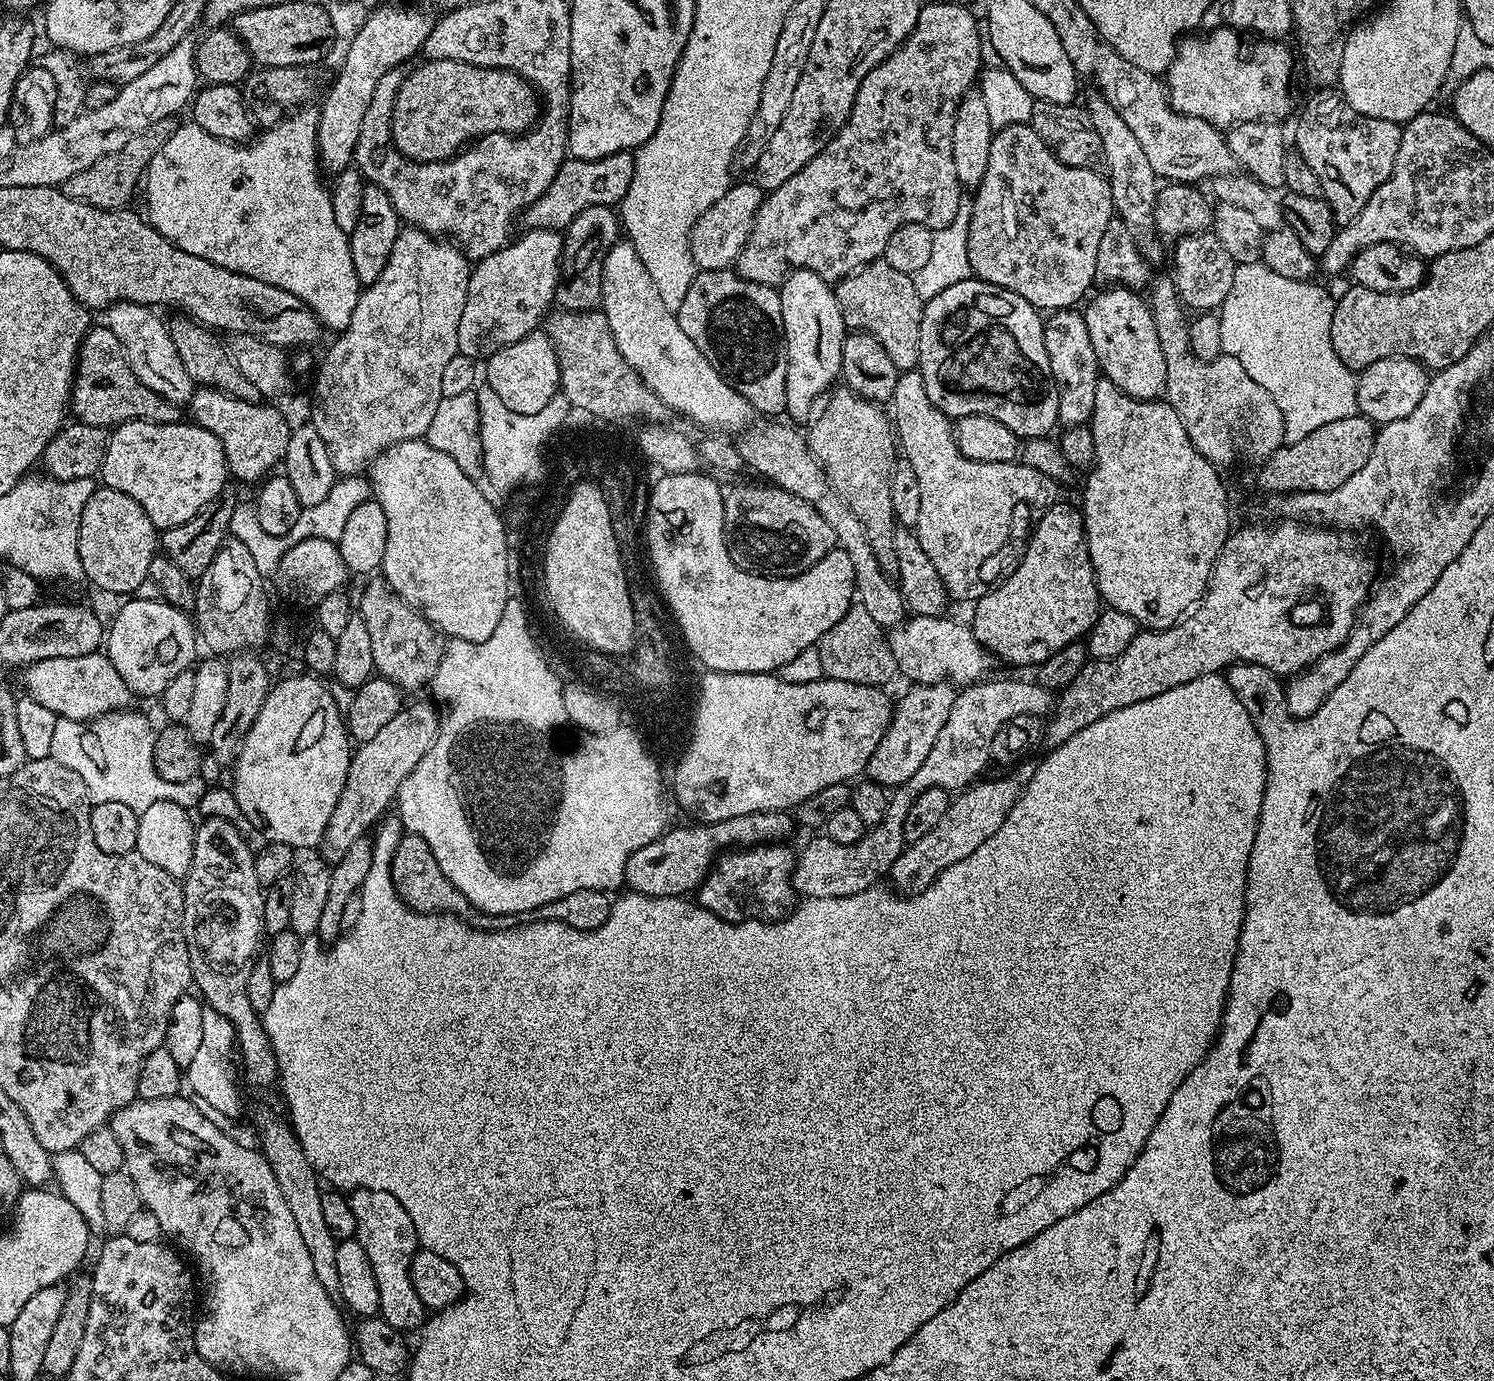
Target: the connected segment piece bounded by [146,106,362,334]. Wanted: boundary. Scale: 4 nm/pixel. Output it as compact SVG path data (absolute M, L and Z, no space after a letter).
M304 106L289 116L292 116L289 120L274 125L261 136L259 133L251 142L219 140L195 126L177 127L146 169L146 216L152 227L174 246L294 294L325 329L333 328L333 333L339 334L350 326L362 285L354 272L354 258L350 258L349 233L334 222L331 191L320 181L322 169L316 154L317 109Z

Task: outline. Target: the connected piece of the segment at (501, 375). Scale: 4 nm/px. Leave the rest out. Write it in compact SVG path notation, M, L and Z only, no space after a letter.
M537 330L526 334L526 338L518 338L518 342L510 342L510 346L502 346L502 350L488 357L486 367L482 376L488 379L487 388L494 390L503 404L517 414L538 414L560 392L558 354L547 331Z

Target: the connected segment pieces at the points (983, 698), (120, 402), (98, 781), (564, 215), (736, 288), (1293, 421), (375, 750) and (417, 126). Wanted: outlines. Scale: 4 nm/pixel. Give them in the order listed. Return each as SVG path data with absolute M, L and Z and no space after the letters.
M985 678L980 681L979 684L970 684L964 687L961 687L956 694L956 701L954 706L950 710L950 718L946 718L946 726L942 726L942 730L938 733L938 738L934 742L934 750L930 750L930 755L926 757L926 762L922 762L922 766L918 766L918 770L914 773L914 778L910 778L908 784L902 784L899 788L895 789L891 793L888 809L886 814L880 822L877 824L871 825L865 831L865 834L862 838L858 838L858 842L853 844L843 844L842 842L834 842L829 838L829 836L823 834L816 834L812 841L805 846L804 849L799 849L797 858L796 858L796 868L792 872L792 887L796 889L797 893L801 897L813 900L814 898L846 898L850 894L858 894L862 890L873 887L877 883L876 880L879 876L887 877L892 871L894 862L899 858L900 853L904 851L906 847L906 841L904 838L904 823L906 822L906 814L908 813L908 808L912 805L912 797L922 794L930 788L946 788L949 790L963 790L973 782L979 781L981 777L985 775L984 767L989 767L992 755L990 754L990 742L994 742L994 734L998 734L998 726L1002 726L1002 722L1010 722L1010 718L1018 718L1018 714L1030 714L1031 716L1038 716L1041 718L1047 717L1050 712L1050 705L1053 703L1054 696L1051 691L1047 688L1040 687L1039 684L1033 682L1031 679L1028 680L992 680L993 678Z
M107 326L89 327L76 358L76 374L72 381L70 412L79 423L111 429L128 420L145 420L155 424L174 424L181 419L181 409L162 394L154 394L150 386L138 382L124 353L122 342L114 338Z
M133 710L109 712L107 716L100 716L97 720L83 721L71 720L61 716L54 722L54 734L50 741L50 758L54 762L62 762L69 770L74 770L82 782L86 782L88 799L92 804L98 802L122 802L130 806L137 814L146 810L146 806L154 806L159 800L173 800L179 804L187 805L188 800L195 801L201 791L202 784L199 779L187 780L181 784L166 782L154 770L154 742L157 729L144 716L139 716Z
M632 152L610 154L601 160L565 159L564 164L554 174L554 182L530 207L524 209L522 221L524 228L551 228L563 230L582 210L590 206L606 206L612 208L619 205L620 199L630 190L630 182L634 182L634 155Z
M727 268L697 271L686 299L676 313L682 330L690 337L690 342L706 354L710 366L742 398L751 402L757 413L765 412L765 417L776 418L786 409L786 354L784 353L784 327L782 326L782 302L780 293L773 285L750 282L740 277L739 272Z
M1262 262L1237 264L1234 270L1234 282L1230 286L1230 294L1224 299L1224 303L1218 309L1220 325L1222 326L1223 355L1242 362L1242 367L1246 370L1246 374L1250 374L1250 378L1254 378L1254 382L1258 382L1258 386L1265 388L1270 394L1270 398L1274 398L1274 402L1278 404L1278 410L1282 412L1282 418L1284 419L1284 438L1288 444L1293 444L1302 438L1306 438L1306 434L1318 430L1318 426L1326 426L1326 422L1338 422L1338 418L1350 418L1351 416L1357 415L1356 376L1354 375L1353 369L1347 368L1342 362L1342 358L1338 358L1338 354L1334 350L1332 339L1330 338L1331 323L1324 322L1324 324L1320 324L1320 312L1331 314L1335 309L1336 300L1333 297L1328 297L1327 290L1319 288L1316 282L1282 278L1282 274L1274 274L1274 270L1270 270Z
M420 700L417 704L410 705L409 708L408 705L401 707L400 712L394 714L394 718L390 718L390 722L386 722L386 726L382 726L382 730L378 730L378 734L374 734L374 738L370 738L370 742L359 745L353 751L350 770L346 774L346 786L342 786L338 806L334 806L334 814L330 814L330 822L326 826L324 836L320 839L318 845L319 855L329 865L337 864L346 854L346 850L353 845L354 840L365 835L366 830L364 828L370 827L372 823L375 825L381 819L379 816L387 810L388 804L390 808L404 779L412 773L414 766L418 766L418 762L422 762L422 758L428 753L430 746L434 746L436 735L440 732L441 723L441 713L440 716L436 713L435 706Z
M425 59L423 63L421 68L409 71L405 75L392 111L392 145L406 158L423 164L449 160L482 136L489 136L495 132L519 134L529 131L542 111L537 89L522 79L517 72L507 72L501 68L483 68L453 60Z

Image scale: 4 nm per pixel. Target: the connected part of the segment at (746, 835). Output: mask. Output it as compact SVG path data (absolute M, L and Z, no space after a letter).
M787 811L755 812L742 814L738 818L726 818L717 824L692 827L696 828L669 827L654 842L642 846L642 850L629 856L624 871L627 887L631 891L641 892L643 896L683 897L685 894L695 893L704 877L711 872L721 850L739 850L757 844L787 841L787 836L791 834L792 828L794 829L794 820Z

